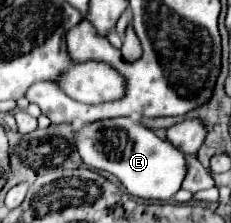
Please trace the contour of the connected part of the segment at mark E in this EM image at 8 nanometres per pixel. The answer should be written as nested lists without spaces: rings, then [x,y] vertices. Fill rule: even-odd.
[[[108,118],[88,124],[76,130],[74,144],[86,166],[114,174],[138,198],[170,200],[186,176],[186,154],[132,118]]]

